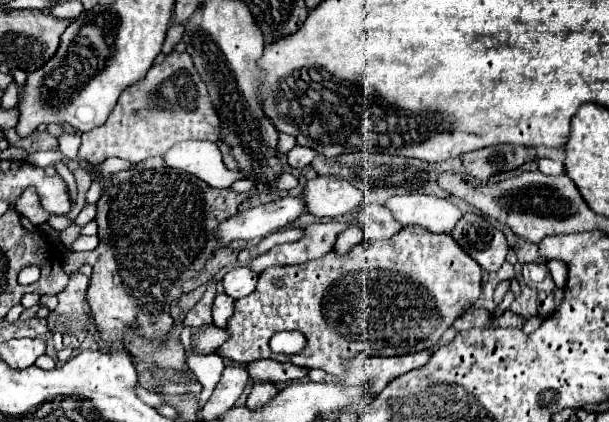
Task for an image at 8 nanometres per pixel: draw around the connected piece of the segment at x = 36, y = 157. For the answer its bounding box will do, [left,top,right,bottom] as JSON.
[26,151,64,168]

